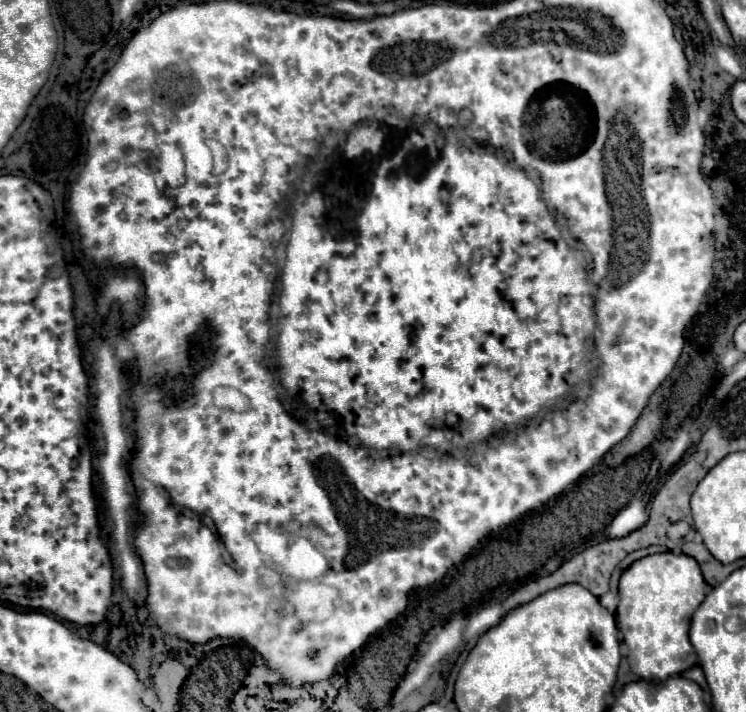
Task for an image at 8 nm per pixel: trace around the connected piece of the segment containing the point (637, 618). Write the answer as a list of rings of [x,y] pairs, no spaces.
[[[651,554],[633,562],[619,580],[617,628],[629,648],[629,666],[643,680],[661,684],[673,674],[681,674],[697,664],[697,654],[689,642],[691,616],[705,600],[707,582],[697,560],[685,554]]]

